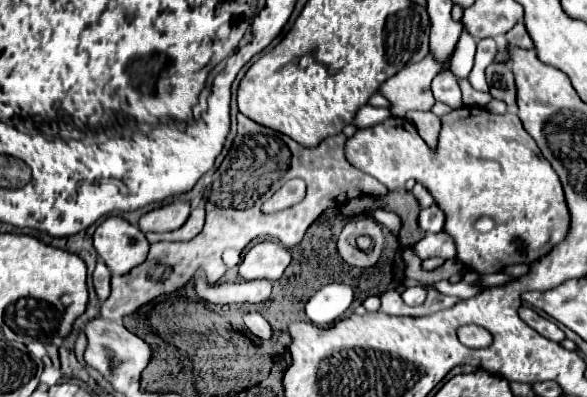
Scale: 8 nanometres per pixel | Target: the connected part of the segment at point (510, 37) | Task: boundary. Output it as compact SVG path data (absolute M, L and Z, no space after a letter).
M519 20L513 29L506 33L505 37L510 47L527 50L534 49L533 41L526 30L523 20Z

